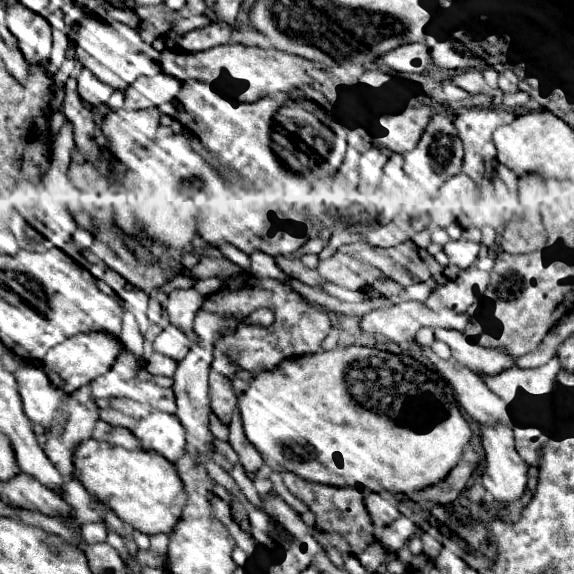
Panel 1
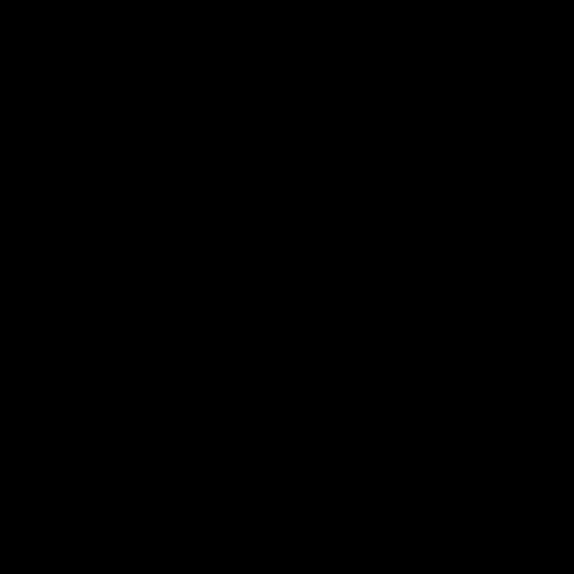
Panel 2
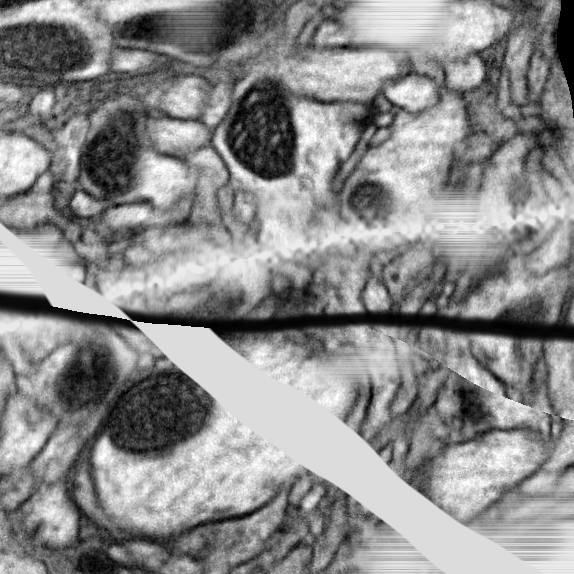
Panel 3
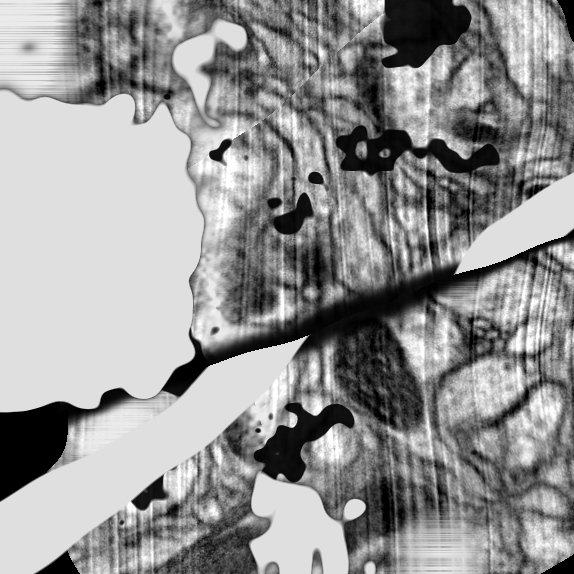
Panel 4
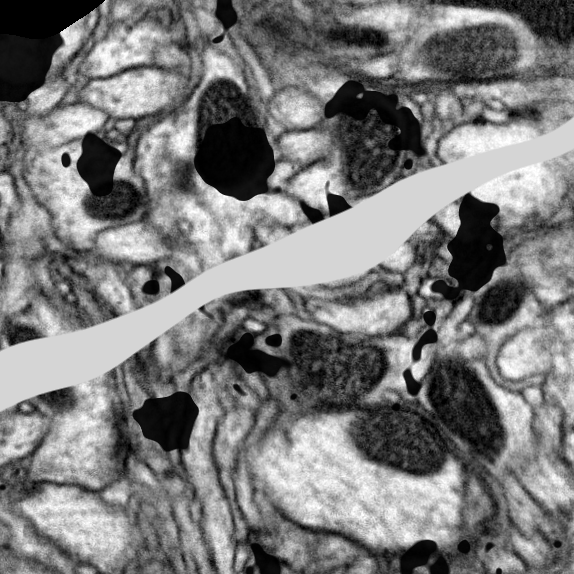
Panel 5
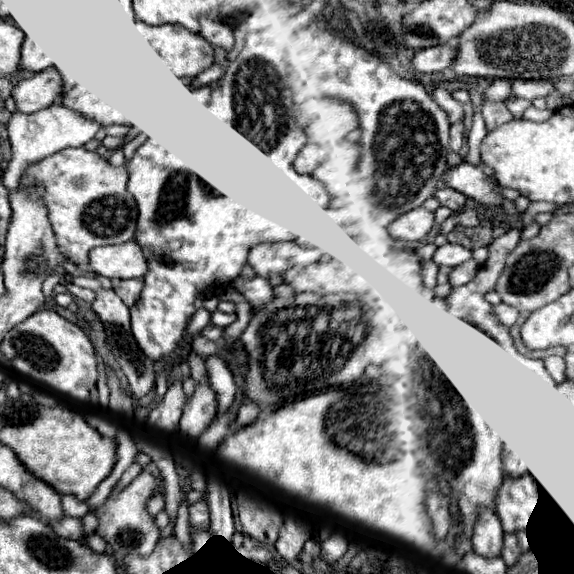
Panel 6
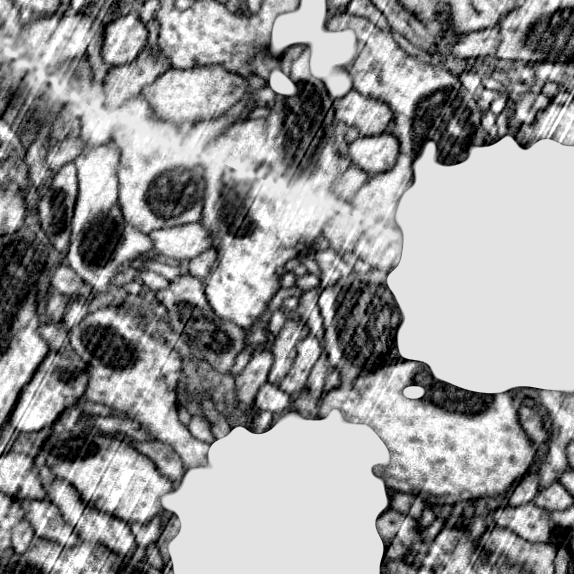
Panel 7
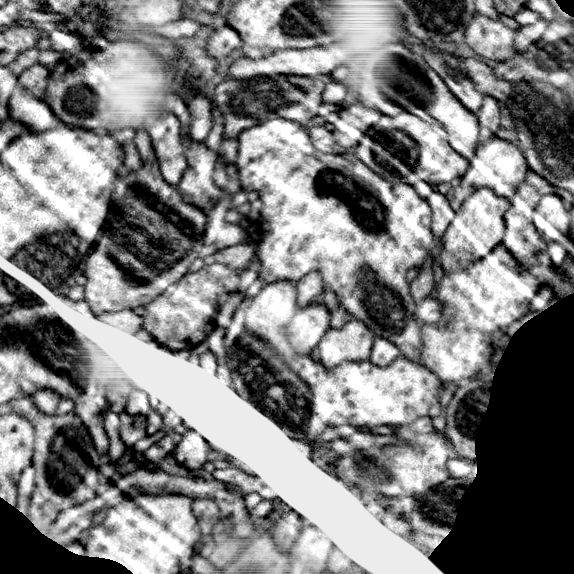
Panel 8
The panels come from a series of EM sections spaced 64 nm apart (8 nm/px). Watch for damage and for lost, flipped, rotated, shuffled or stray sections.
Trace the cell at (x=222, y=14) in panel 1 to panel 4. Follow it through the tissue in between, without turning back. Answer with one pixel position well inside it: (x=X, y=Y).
(x=509, y=528)

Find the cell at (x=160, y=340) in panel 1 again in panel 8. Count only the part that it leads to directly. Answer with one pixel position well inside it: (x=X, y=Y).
(x=329, y=207)

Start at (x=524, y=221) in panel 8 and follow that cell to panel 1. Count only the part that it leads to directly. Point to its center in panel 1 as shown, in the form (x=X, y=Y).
(x=95, y=93)

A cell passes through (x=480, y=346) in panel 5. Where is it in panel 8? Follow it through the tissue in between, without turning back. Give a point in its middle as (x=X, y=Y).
(x=49, y=401)

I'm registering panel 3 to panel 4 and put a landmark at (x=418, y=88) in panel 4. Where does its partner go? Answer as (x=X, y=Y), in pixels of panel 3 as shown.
(x=463, y=365)

